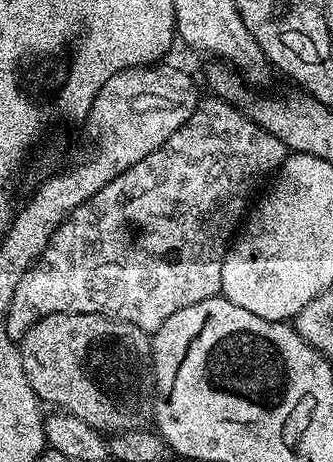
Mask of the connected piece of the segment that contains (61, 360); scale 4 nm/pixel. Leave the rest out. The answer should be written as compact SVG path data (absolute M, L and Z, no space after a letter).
M56 312L40 319L18 343L23 370L42 403L79 417L105 434L144 429L152 417L152 339L148 333L107 316Z

